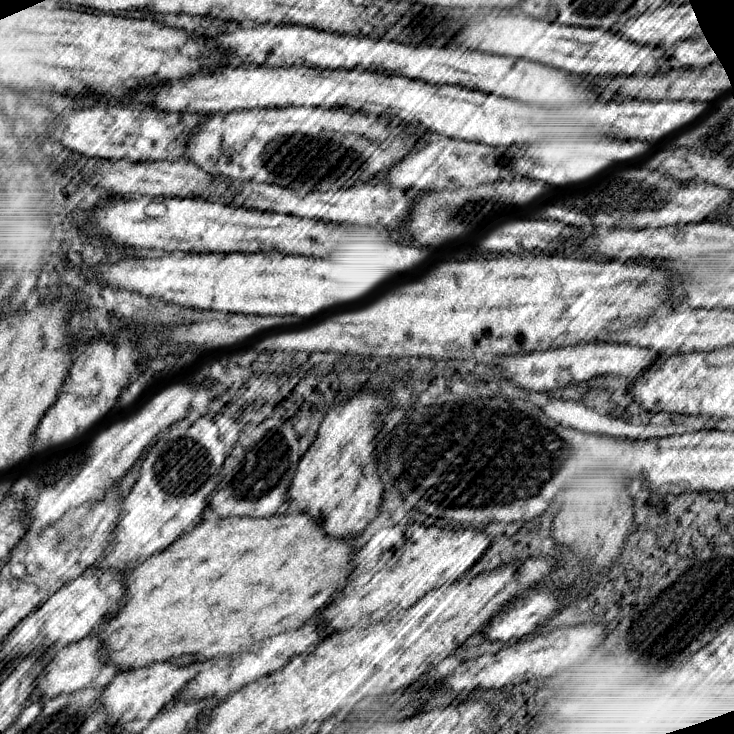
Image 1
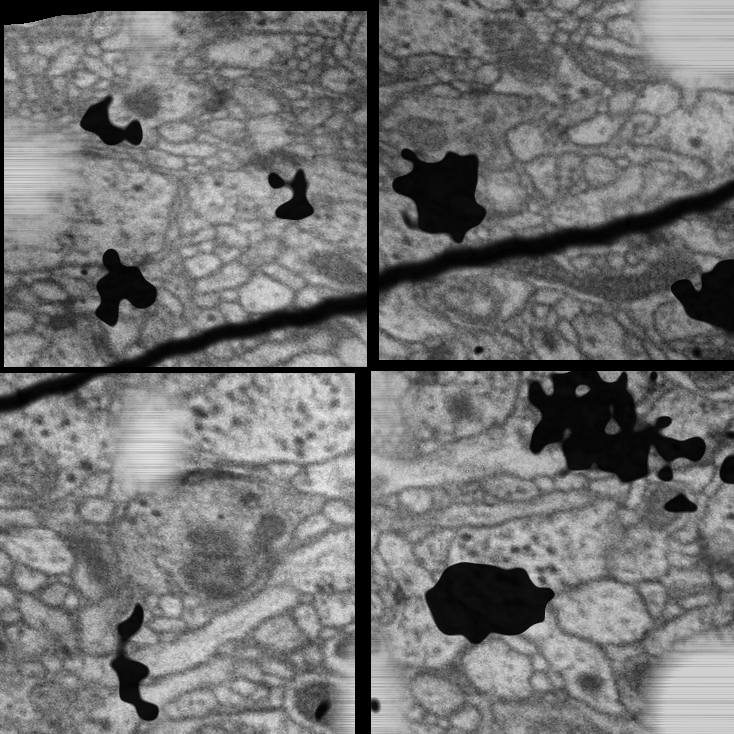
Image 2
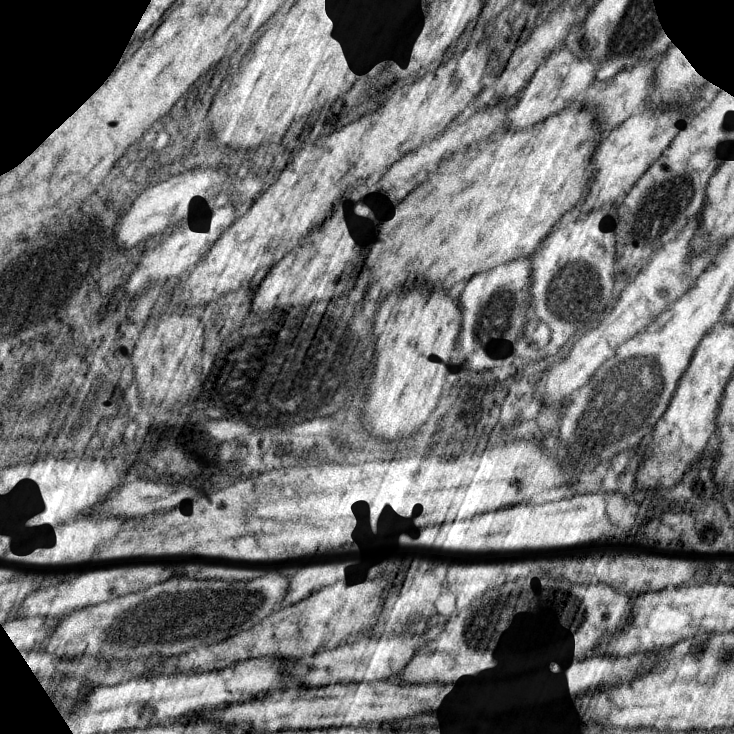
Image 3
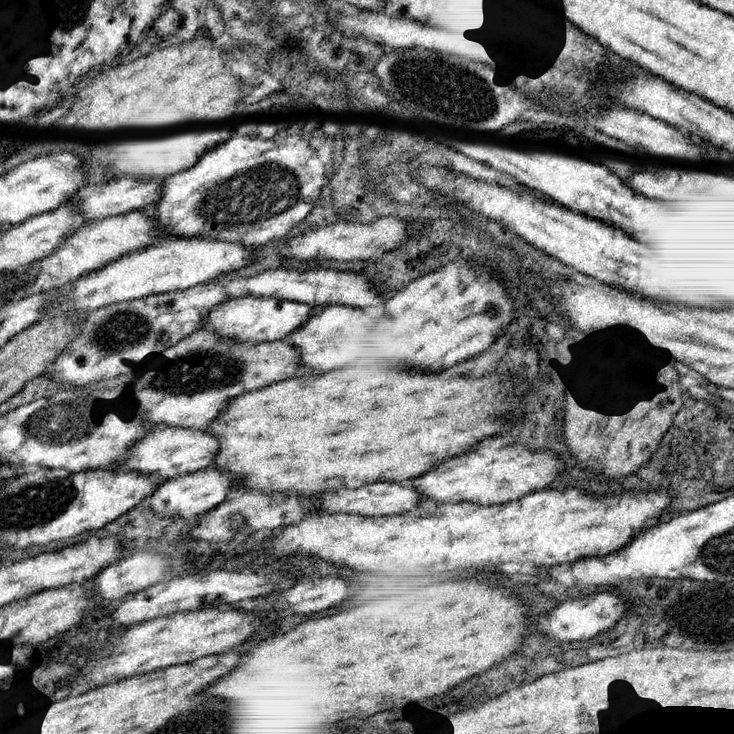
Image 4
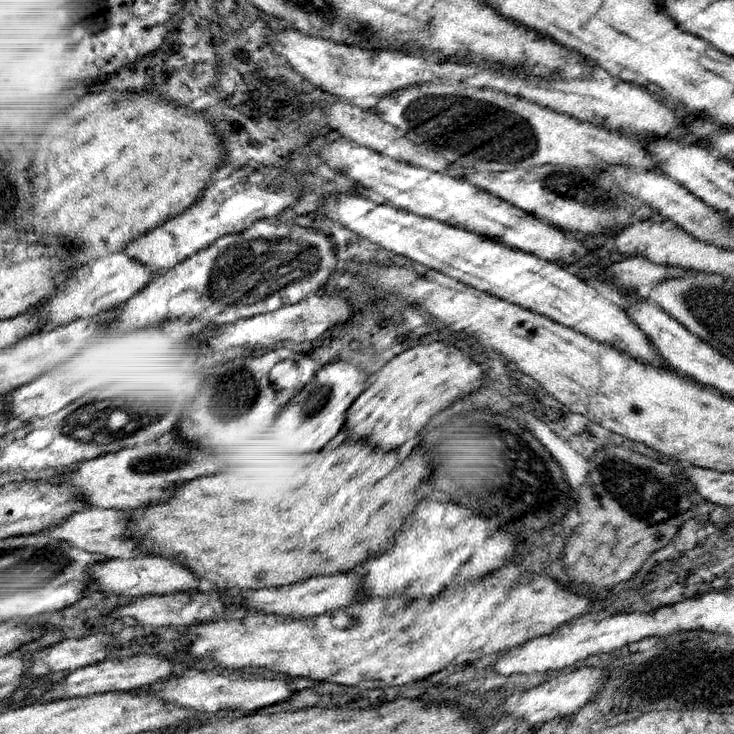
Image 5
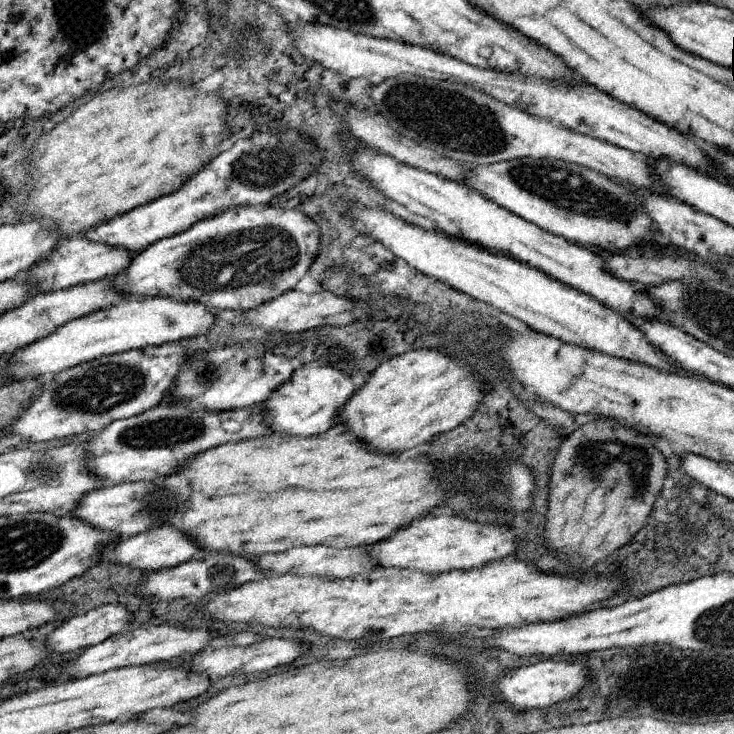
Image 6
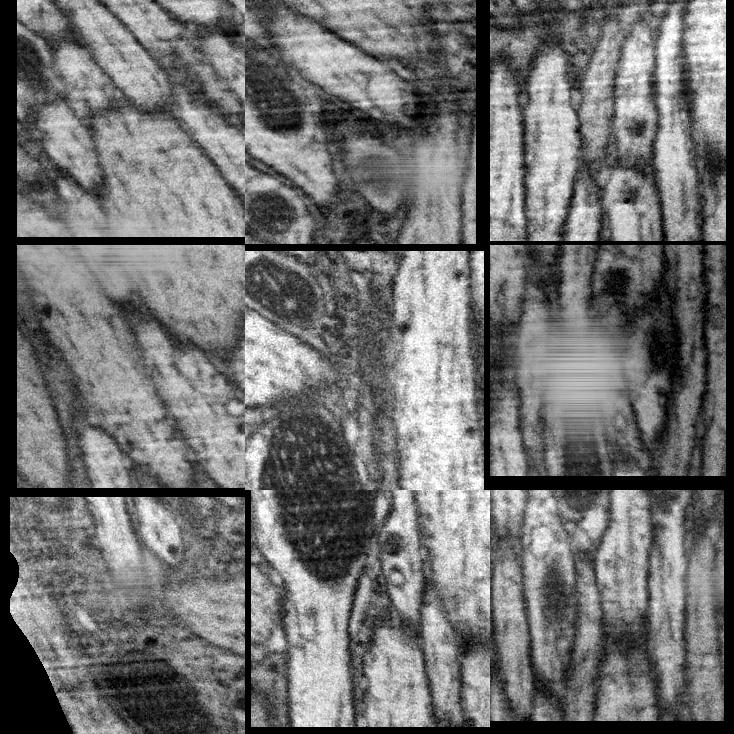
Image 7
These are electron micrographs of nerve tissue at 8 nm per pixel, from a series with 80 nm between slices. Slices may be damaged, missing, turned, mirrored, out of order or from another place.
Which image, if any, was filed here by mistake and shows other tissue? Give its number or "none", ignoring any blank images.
2

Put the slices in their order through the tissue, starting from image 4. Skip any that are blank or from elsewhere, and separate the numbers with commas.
4, 6, 5, 3, 1, 7

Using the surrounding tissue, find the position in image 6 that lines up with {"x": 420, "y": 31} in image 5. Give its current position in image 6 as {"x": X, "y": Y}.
{"x": 393, "y": 11}

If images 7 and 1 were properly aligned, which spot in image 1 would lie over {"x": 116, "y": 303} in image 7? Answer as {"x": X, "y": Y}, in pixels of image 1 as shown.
{"x": 273, "y": 666}

